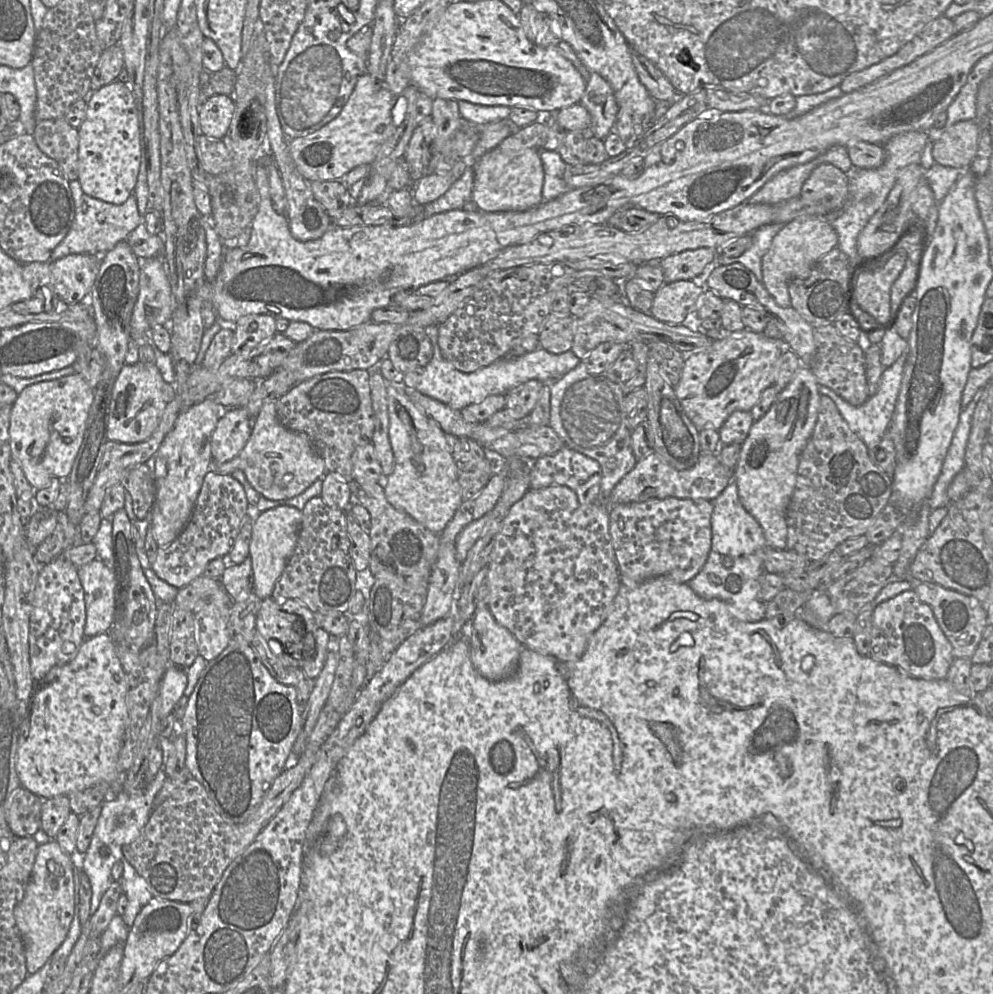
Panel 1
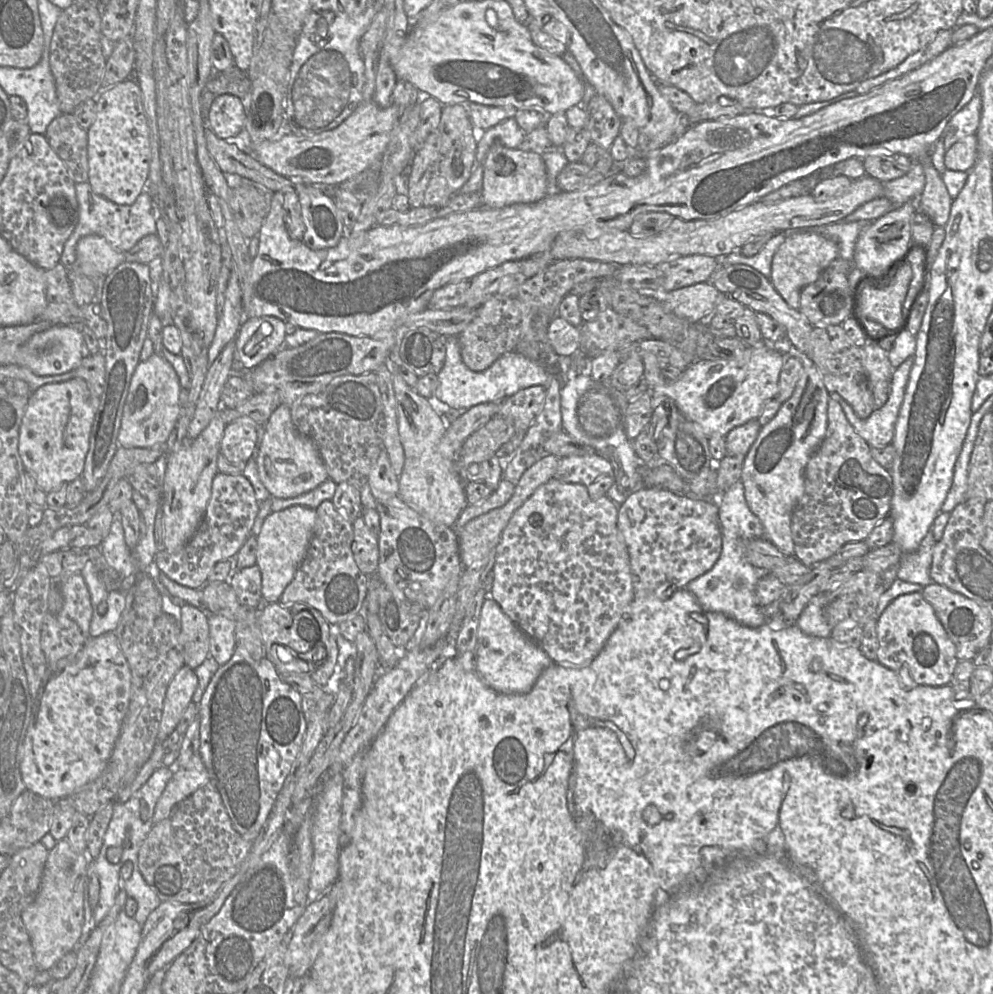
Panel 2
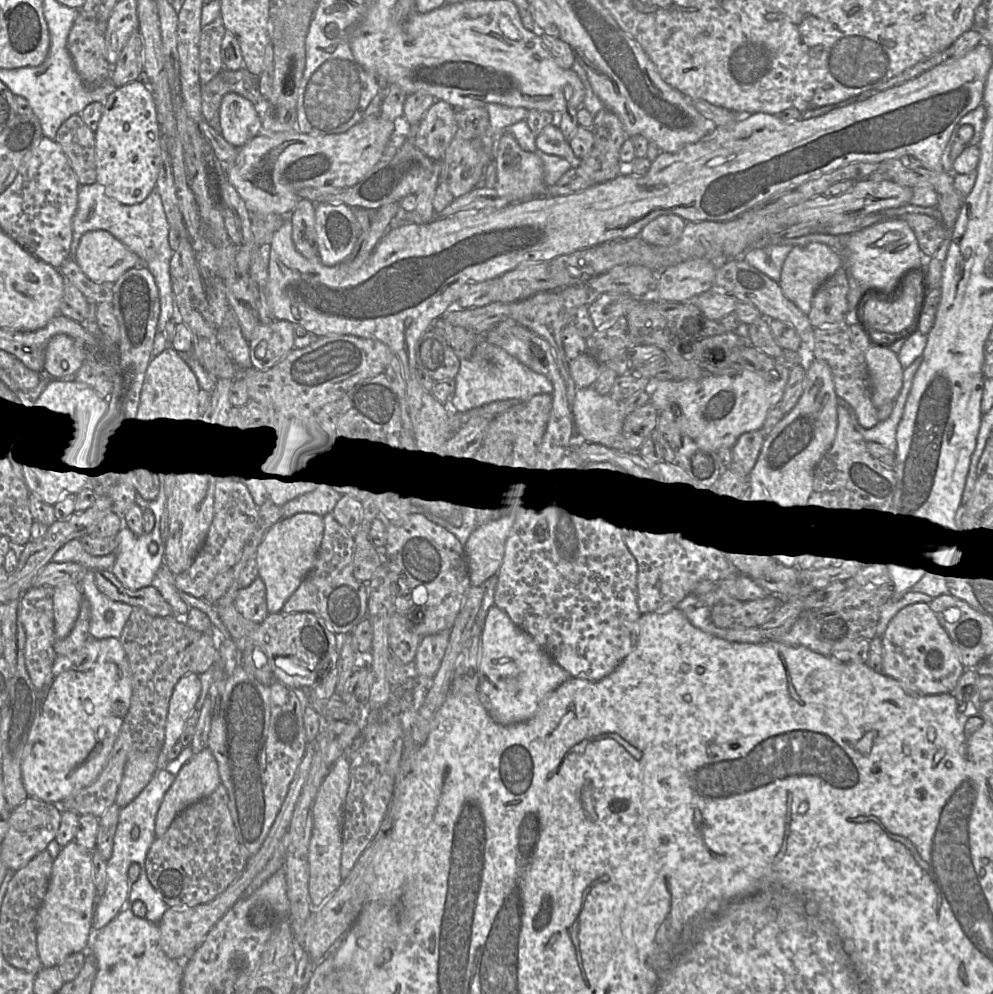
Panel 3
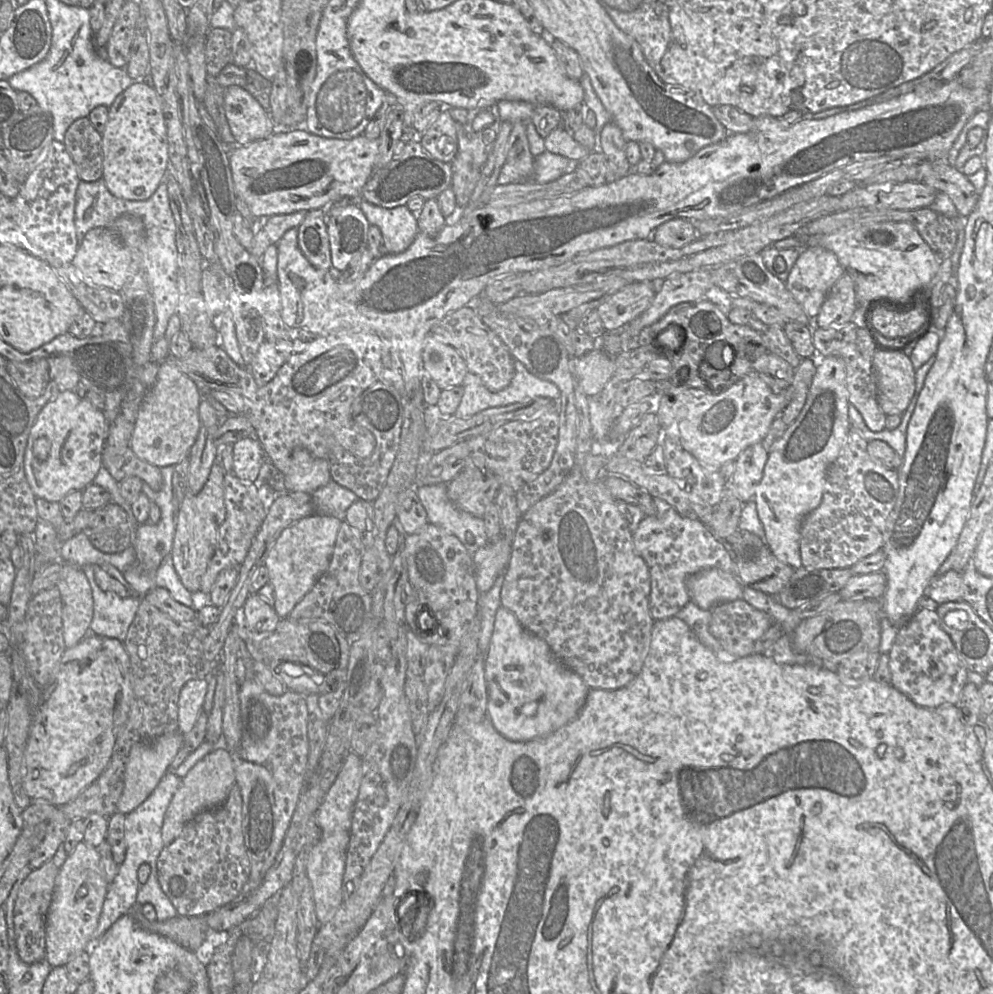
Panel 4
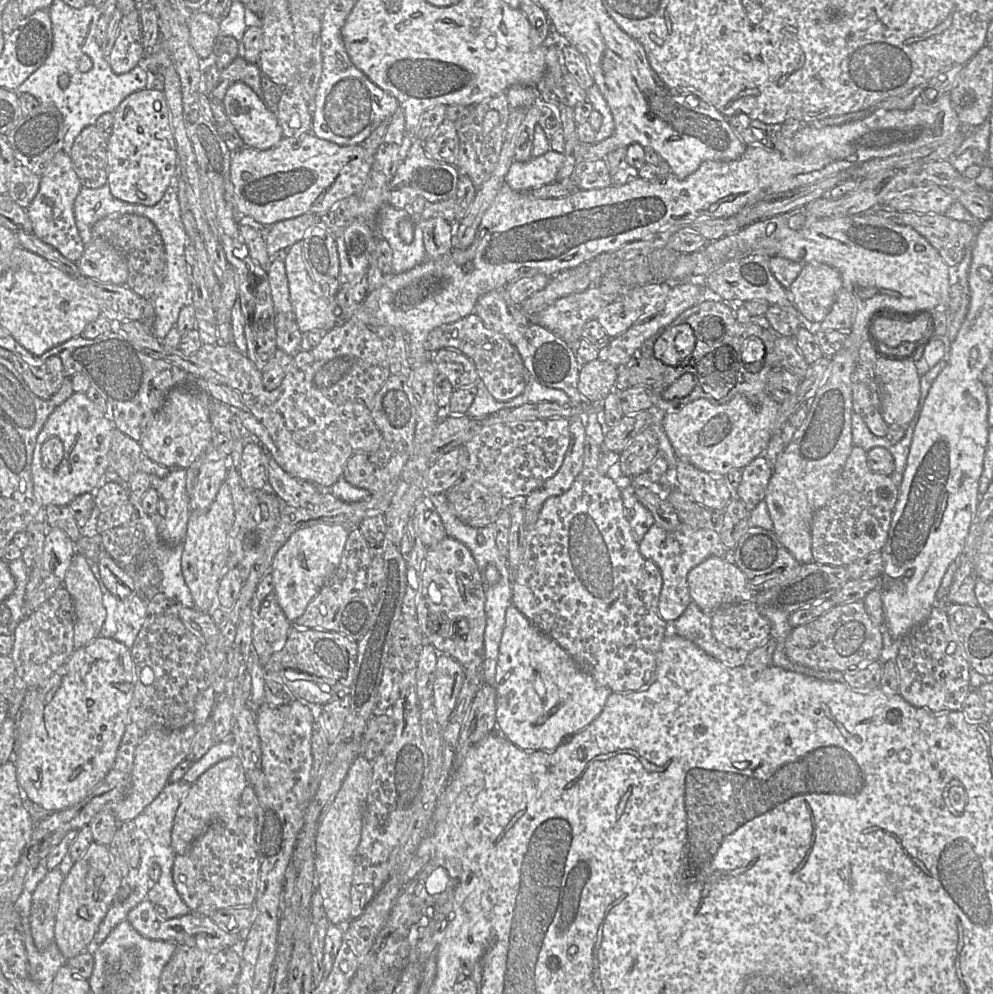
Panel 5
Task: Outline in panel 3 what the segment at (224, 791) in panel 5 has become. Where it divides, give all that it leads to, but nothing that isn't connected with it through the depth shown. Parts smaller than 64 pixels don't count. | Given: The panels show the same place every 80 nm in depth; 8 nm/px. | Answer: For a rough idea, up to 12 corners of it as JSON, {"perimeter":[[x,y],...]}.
{"perimeter":[[212,751],[194,754],[175,775],[156,816],[164,835],[180,812],[220,784]]}

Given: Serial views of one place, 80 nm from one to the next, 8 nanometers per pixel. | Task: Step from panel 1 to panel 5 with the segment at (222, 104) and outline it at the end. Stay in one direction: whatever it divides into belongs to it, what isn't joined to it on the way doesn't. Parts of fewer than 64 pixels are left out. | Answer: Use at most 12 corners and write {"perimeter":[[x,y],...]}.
{"perimeter":[[247,84],[223,105],[245,146],[267,150],[285,137]]}

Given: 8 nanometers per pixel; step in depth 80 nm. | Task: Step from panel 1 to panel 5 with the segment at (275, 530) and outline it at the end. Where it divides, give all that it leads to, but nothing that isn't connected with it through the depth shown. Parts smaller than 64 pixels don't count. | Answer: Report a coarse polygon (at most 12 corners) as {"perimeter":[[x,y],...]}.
{"perimeter":[[300,525],[270,568],[291,622],[336,571],[350,532]]}

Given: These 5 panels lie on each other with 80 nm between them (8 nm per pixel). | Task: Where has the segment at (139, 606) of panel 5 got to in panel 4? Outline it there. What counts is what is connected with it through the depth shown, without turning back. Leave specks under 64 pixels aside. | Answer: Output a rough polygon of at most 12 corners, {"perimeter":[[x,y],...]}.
{"perimeter":[[94,565],[89,581],[91,634],[123,643],[140,600],[103,591]]}

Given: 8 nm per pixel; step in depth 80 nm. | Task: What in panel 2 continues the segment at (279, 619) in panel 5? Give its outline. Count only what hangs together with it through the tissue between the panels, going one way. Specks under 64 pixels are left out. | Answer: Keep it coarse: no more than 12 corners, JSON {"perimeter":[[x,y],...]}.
{"perimeter":[[258,566],[234,570],[227,583],[240,605],[262,607]]}

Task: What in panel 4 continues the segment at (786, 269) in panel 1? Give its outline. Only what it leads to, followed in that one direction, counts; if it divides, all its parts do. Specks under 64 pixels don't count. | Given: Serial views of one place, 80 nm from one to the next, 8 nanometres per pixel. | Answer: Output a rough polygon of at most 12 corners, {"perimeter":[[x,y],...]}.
{"perimeter":[[800,249],[785,287],[813,321],[844,274],[834,253]]}

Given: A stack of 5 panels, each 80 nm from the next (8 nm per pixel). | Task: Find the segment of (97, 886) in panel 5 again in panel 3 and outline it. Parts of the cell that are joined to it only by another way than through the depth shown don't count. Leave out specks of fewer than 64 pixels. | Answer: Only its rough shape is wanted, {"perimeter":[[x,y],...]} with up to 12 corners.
{"perimeter":[[91,851],[53,860],[36,916],[43,968],[88,950],[97,901]]}

